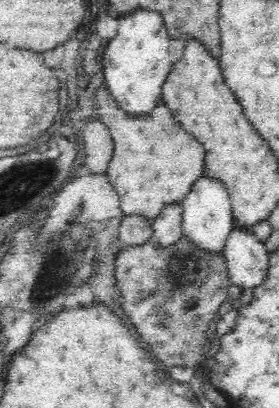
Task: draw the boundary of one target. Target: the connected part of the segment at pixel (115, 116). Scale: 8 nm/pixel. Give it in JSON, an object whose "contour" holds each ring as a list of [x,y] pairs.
{"contour":[[[102,84],[95,90],[95,104],[102,114],[100,120],[112,130],[114,156],[107,168],[107,180],[119,196],[124,216],[140,215],[152,222],[165,206],[182,204],[204,174],[205,150],[182,129],[163,99],[147,117],[126,116]]]}

